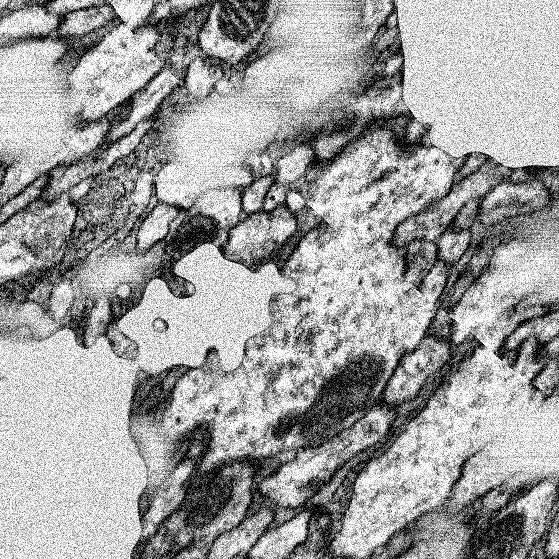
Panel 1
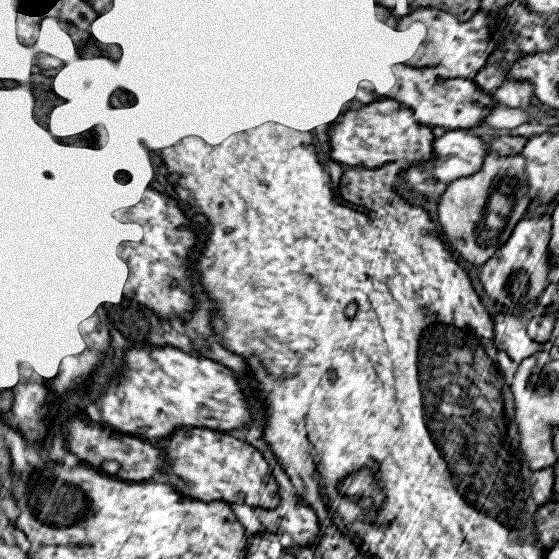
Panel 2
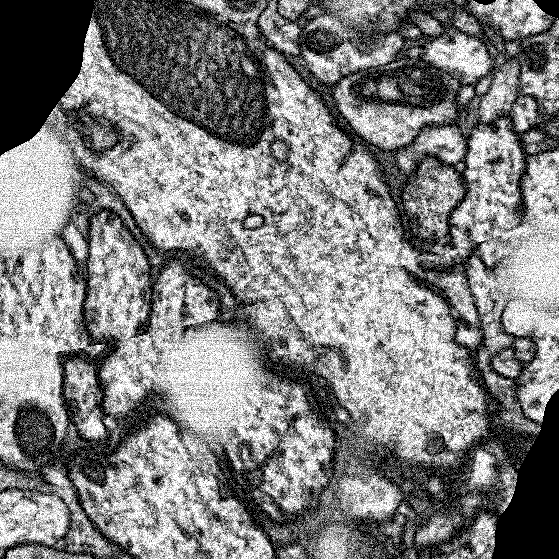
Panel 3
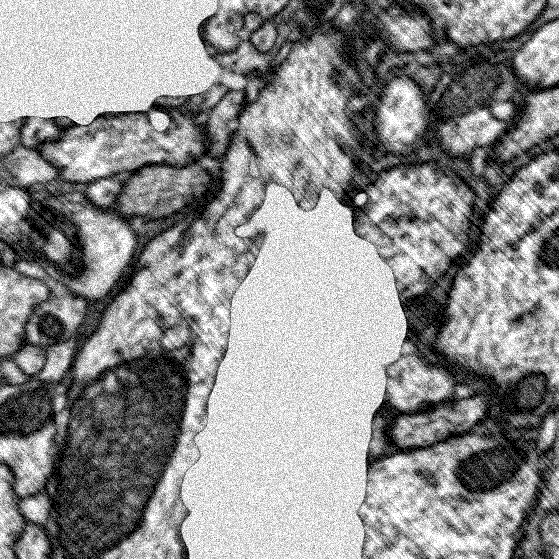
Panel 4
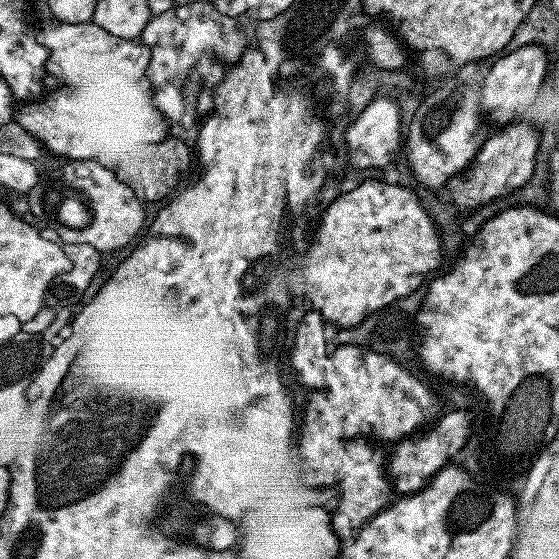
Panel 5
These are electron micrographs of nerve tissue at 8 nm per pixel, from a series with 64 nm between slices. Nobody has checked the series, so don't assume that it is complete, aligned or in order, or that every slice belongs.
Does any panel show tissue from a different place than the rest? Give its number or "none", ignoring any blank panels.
1

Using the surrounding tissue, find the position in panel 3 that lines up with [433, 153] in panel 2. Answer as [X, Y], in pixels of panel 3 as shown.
[434, 164]

